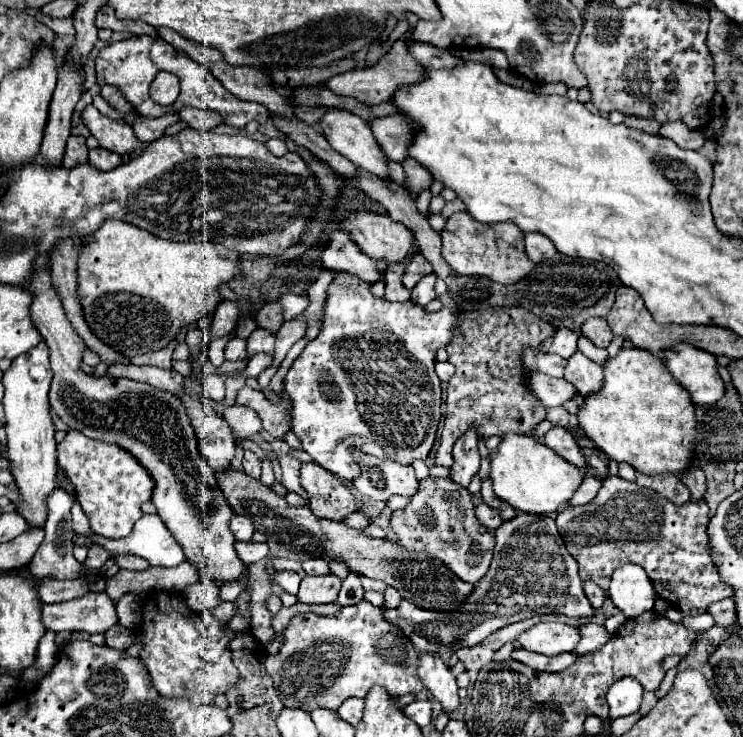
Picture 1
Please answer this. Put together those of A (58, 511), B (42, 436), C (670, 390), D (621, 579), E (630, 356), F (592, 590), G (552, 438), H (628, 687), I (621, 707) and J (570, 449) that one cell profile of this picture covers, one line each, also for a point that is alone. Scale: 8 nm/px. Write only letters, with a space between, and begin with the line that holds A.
A
B
C E
D
F
G J
H I

